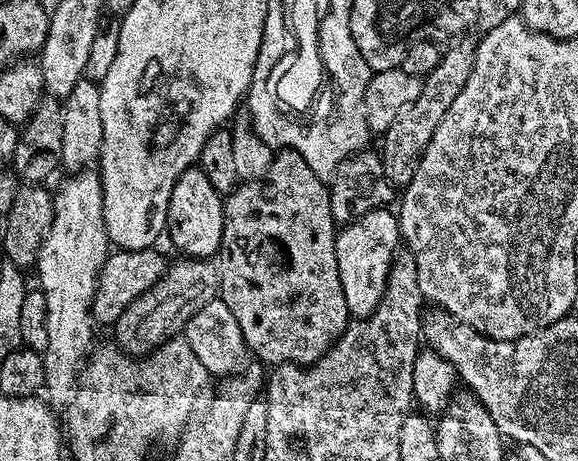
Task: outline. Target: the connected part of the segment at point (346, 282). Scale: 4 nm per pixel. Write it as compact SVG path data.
M390 207L378 208L373 210L369 214L365 214L361 218L357 218L351 224L344 224L335 233L335 249L337 250L337 270L341 274L341 290L345 290L345 306L347 307L348 313L352 317L362 318L365 316L371 316L373 310L377 310L377 306L381 302L381 298L385 294L389 281L392 279L391 268L393 272L393 265L395 264L395 253L400 251L401 248L401 237L399 235L399 217Z

